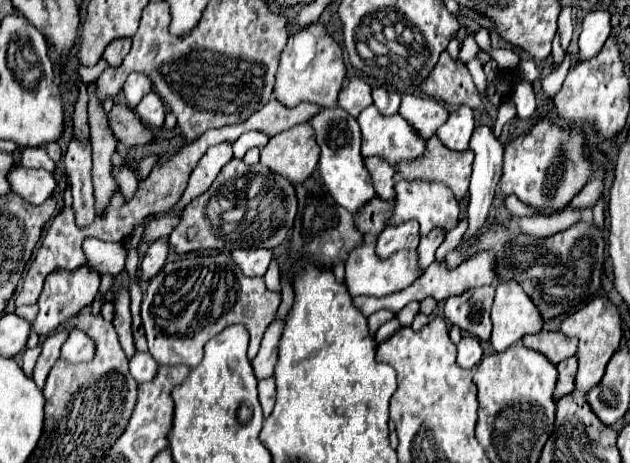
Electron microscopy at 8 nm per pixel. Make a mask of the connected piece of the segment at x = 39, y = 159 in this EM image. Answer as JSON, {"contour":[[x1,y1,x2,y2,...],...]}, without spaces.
{"contour":[[26,147,26,149,18,149,18,151,20,151,20,163,22,163,24,167,46,169,46,171,52,171,52,173,54,173,56,163,48,157,46,149,42,149,42,147,38,147,38,149]]}

